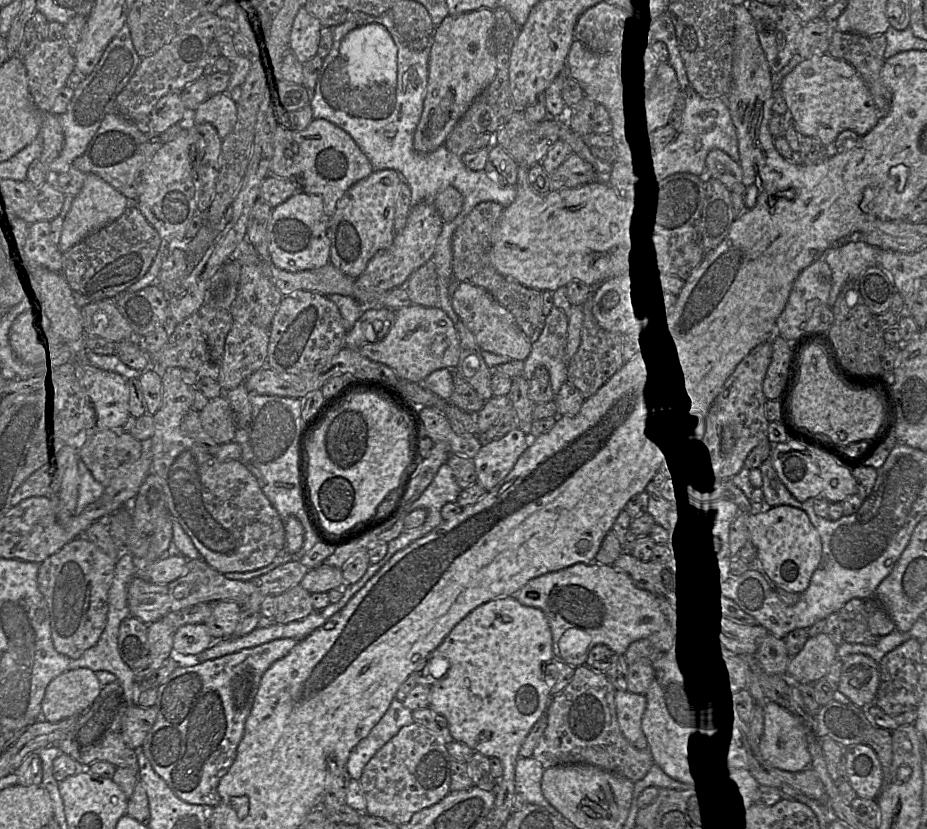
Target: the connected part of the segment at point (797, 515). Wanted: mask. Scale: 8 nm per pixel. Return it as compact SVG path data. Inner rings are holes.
M790 505L754 507L754 511L742 513L756 558L770 579L786 591L804 592L822 556L820 534L808 514Z

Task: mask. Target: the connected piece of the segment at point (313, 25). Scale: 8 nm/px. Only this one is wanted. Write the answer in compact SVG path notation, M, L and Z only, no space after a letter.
M303 6L299 9L290 35L290 47L301 63L318 53L322 24Z

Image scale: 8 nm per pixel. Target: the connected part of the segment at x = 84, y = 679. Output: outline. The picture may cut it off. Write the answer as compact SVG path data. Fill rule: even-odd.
M89 668L63 672L46 687L41 702L41 719L56 723L82 714L97 697L101 685Z

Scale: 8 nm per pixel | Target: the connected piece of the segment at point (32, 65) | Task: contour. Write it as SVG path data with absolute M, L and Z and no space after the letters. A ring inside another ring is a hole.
M64 36L57 40L45 39L22 59L28 78L32 99L42 113L51 112L60 90L67 85L68 78L75 70L75 58Z

